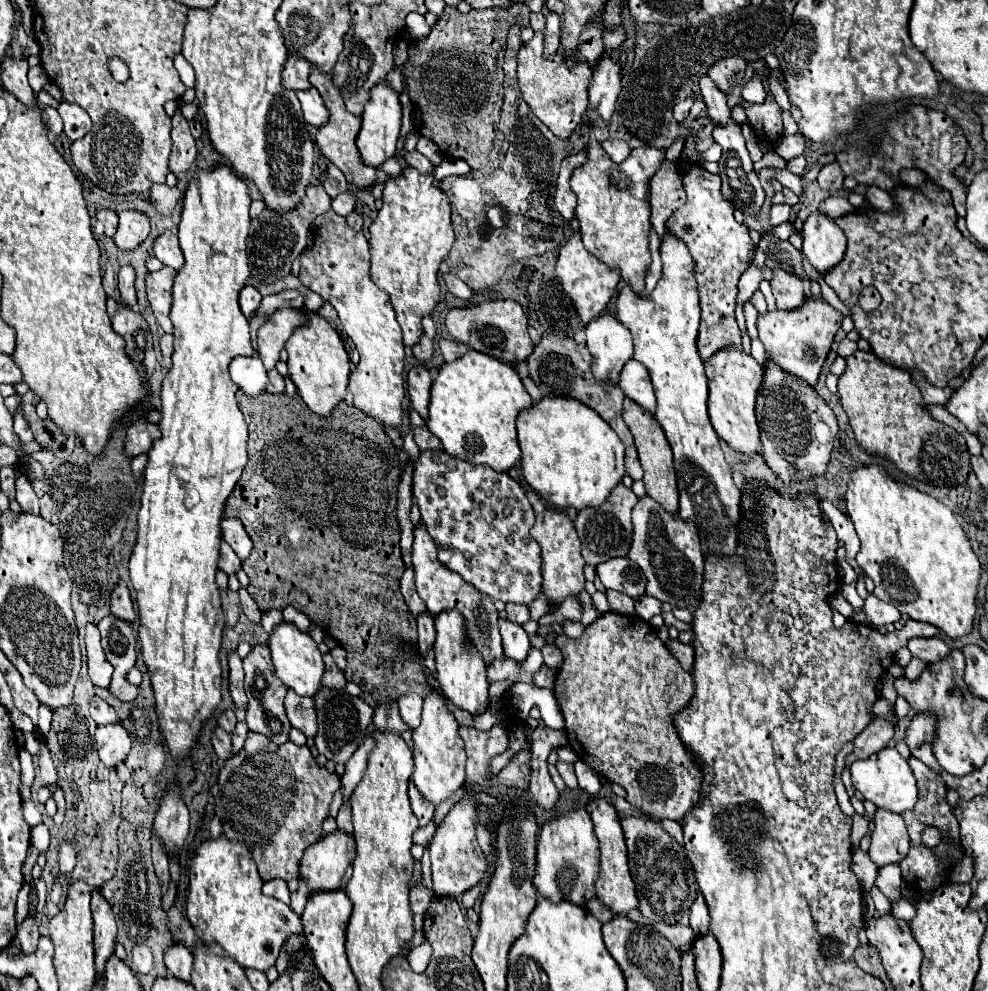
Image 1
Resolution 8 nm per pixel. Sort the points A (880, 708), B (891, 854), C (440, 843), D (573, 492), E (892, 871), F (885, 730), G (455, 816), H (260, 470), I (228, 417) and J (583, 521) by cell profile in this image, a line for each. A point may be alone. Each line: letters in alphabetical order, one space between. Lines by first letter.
A
B
C G
D
E
F
H
I
J

